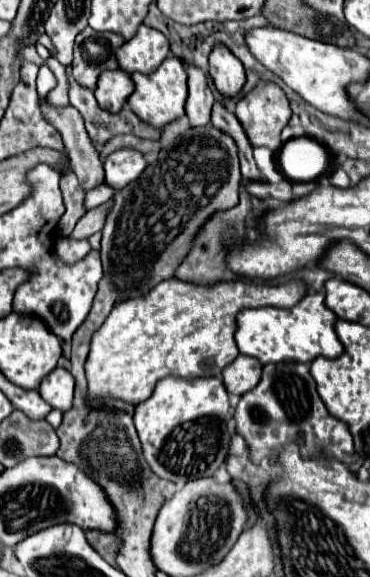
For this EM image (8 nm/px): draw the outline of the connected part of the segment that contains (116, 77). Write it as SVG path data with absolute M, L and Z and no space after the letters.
M116 68L112 72L104 70L100 74L94 94L96 94L100 108L104 108L108 112L120 112L120 108L124 106L124 102L128 100L132 90L134 90L134 84L132 84L130 74L124 72L122 68Z

